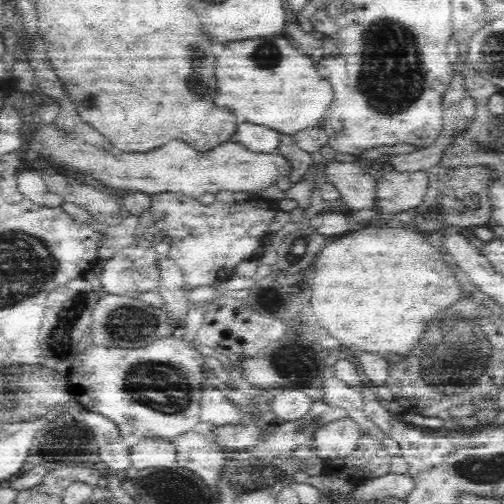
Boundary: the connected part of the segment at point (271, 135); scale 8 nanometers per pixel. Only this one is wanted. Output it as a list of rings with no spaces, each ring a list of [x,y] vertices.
[[[240,124],[232,136],[231,142],[255,153],[270,154],[278,150],[281,144],[281,134],[262,128],[256,124]]]

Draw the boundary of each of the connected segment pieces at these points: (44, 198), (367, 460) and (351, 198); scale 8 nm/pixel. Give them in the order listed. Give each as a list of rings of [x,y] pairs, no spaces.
[[[24,168],[15,175],[14,180],[16,188],[21,194],[36,204],[54,208],[56,206],[60,207],[64,201],[59,194],[49,190],[38,171]]]
[[[362,431],[352,452],[342,458],[325,459],[321,474],[359,483],[390,473],[395,468],[393,458],[377,437]]]
[[[325,159],[324,172],[329,182],[340,191],[347,211],[373,209],[371,198],[376,182],[365,168],[353,162]]]

